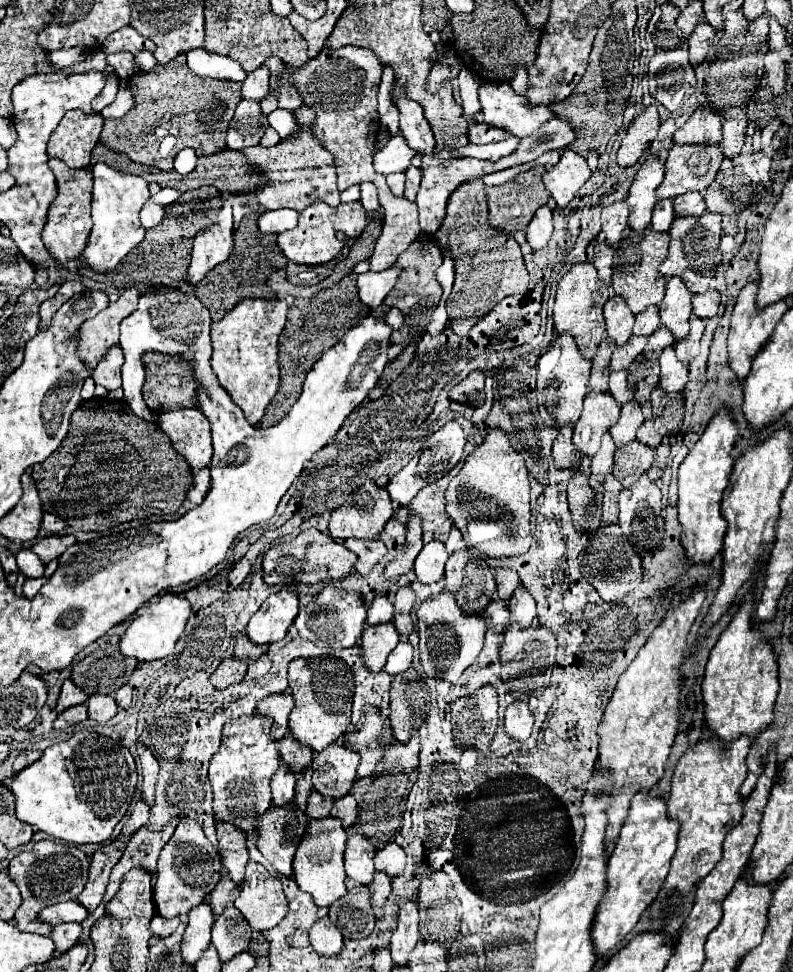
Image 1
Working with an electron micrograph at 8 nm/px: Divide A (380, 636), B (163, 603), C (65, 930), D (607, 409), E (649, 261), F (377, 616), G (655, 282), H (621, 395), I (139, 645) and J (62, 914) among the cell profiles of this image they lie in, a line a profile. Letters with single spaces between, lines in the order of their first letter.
A
B I
C
D
E G
F
H
J

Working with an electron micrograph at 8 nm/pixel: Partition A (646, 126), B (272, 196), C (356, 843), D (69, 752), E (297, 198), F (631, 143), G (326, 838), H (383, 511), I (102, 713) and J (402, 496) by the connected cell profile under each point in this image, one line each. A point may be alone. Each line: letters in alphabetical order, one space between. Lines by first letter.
A F
B E
C
D
G
H
I
J

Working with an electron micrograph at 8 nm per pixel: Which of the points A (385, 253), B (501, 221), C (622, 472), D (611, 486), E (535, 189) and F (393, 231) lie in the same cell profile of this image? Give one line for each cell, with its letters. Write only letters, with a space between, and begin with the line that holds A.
A F
B E
C
D

